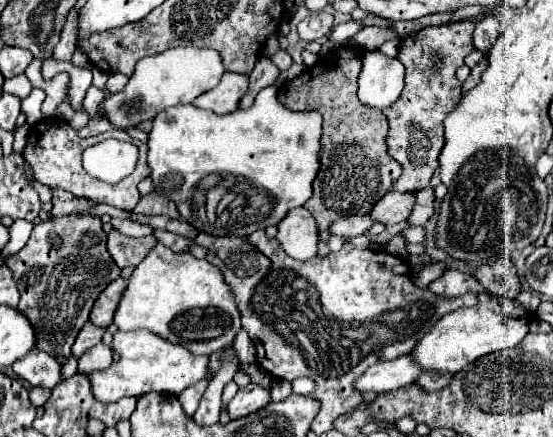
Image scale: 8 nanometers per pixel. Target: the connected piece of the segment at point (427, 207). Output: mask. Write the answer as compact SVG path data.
M425 187L425 189L415 191L413 195L415 195L415 205L413 205L413 211L407 221L411 225L425 225L427 219L433 215L433 201L435 201L433 189Z

